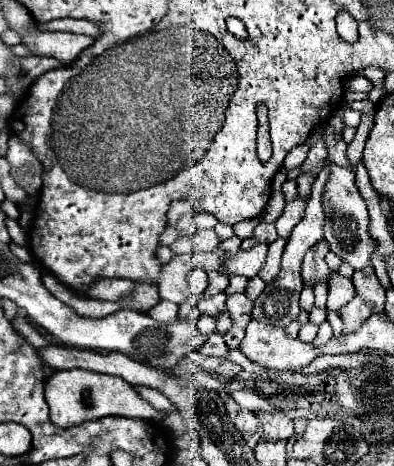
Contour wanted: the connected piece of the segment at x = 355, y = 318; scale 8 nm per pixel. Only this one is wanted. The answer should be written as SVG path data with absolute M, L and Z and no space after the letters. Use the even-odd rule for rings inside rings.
M354 297L338 313L344 321L344 333L348 333L348 331L356 331L356 327L360 327L360 323L372 315L372 307L362 297Z

